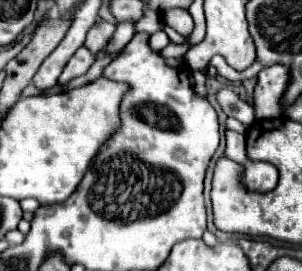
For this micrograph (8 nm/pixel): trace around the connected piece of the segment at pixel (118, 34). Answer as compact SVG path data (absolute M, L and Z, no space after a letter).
M131 20L119 22L111 40L107 42L107 46L103 48L103 52L97 58L103 58L103 56L109 56L109 54L115 54L115 52L123 50L123 46L127 46L127 42L131 42L133 36L135 36L135 22L131 22Z

